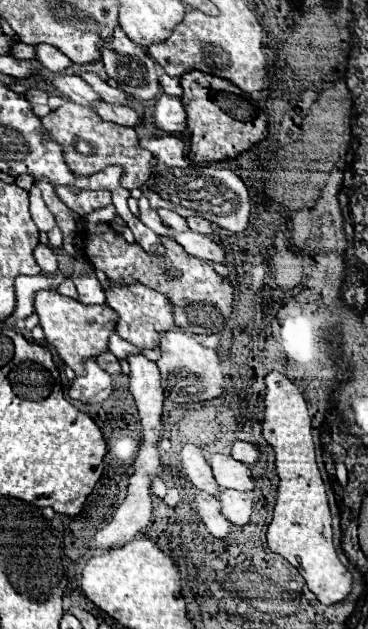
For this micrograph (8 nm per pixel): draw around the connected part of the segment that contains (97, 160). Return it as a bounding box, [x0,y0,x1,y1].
[42,102,152,190]

